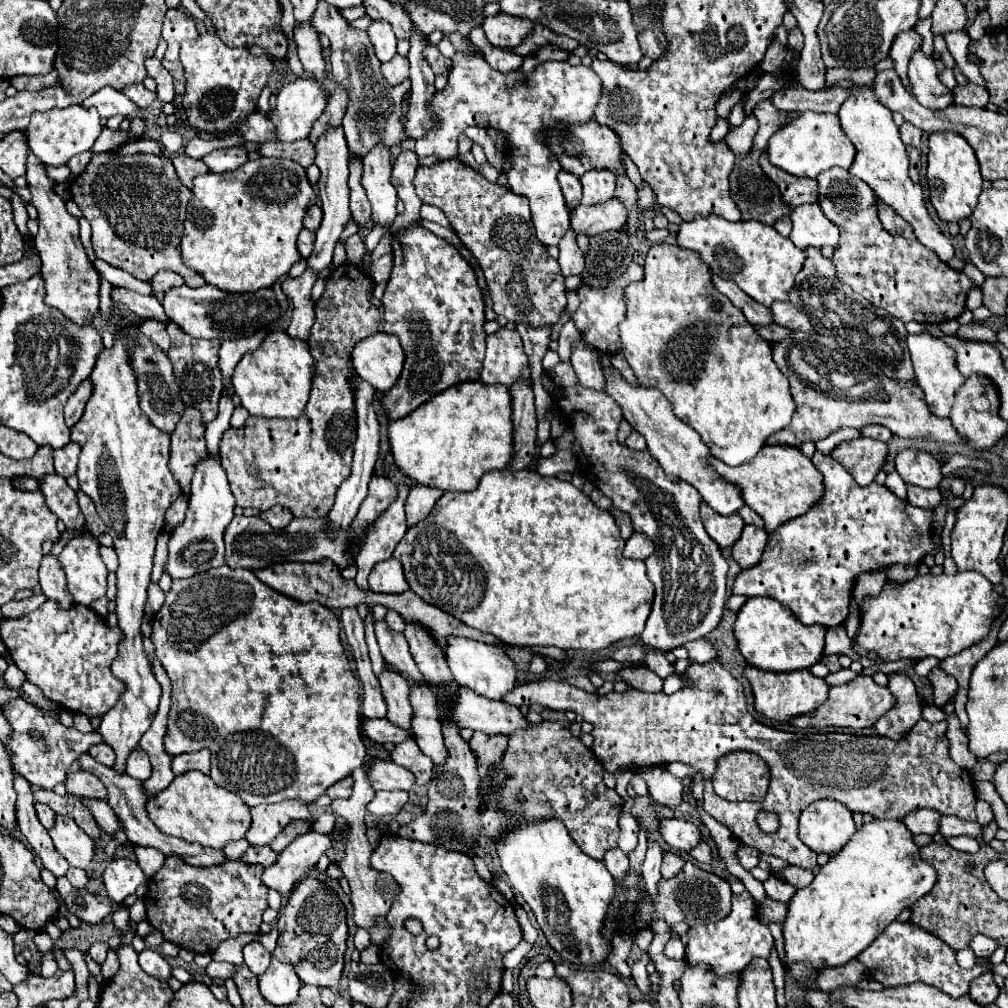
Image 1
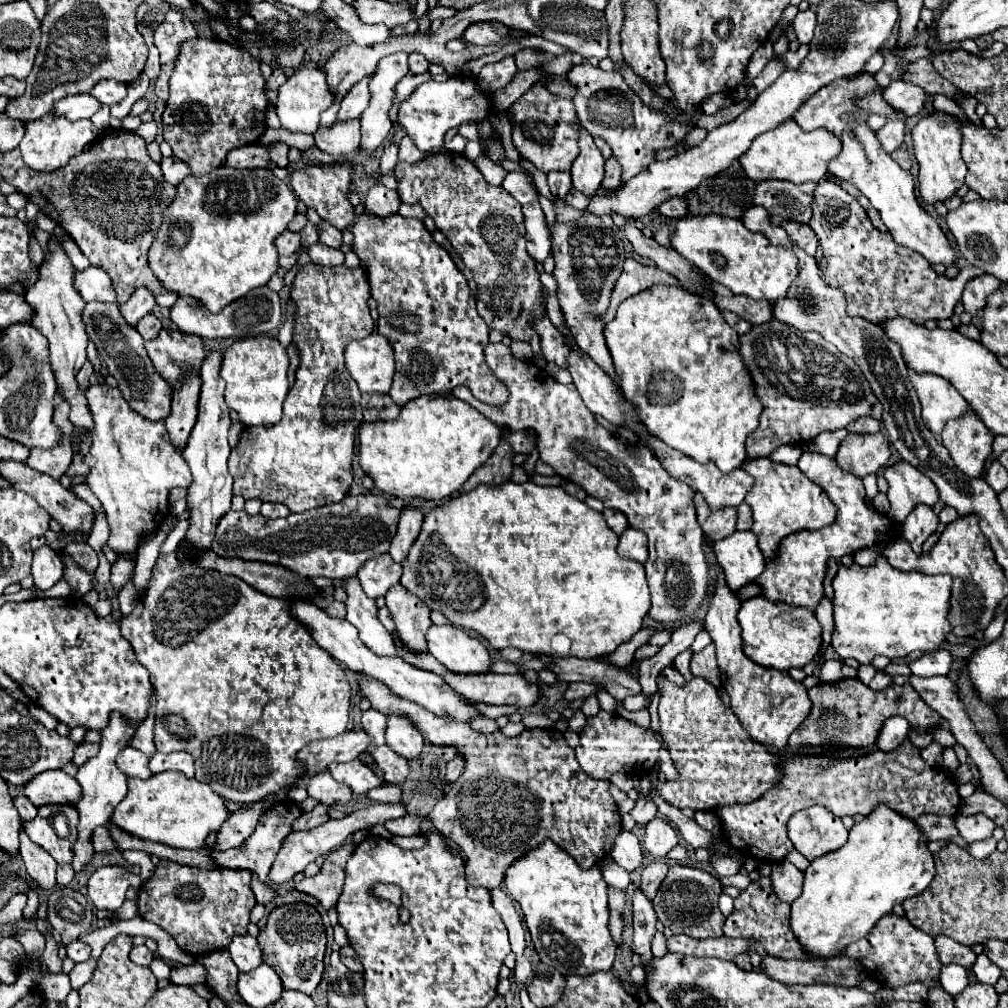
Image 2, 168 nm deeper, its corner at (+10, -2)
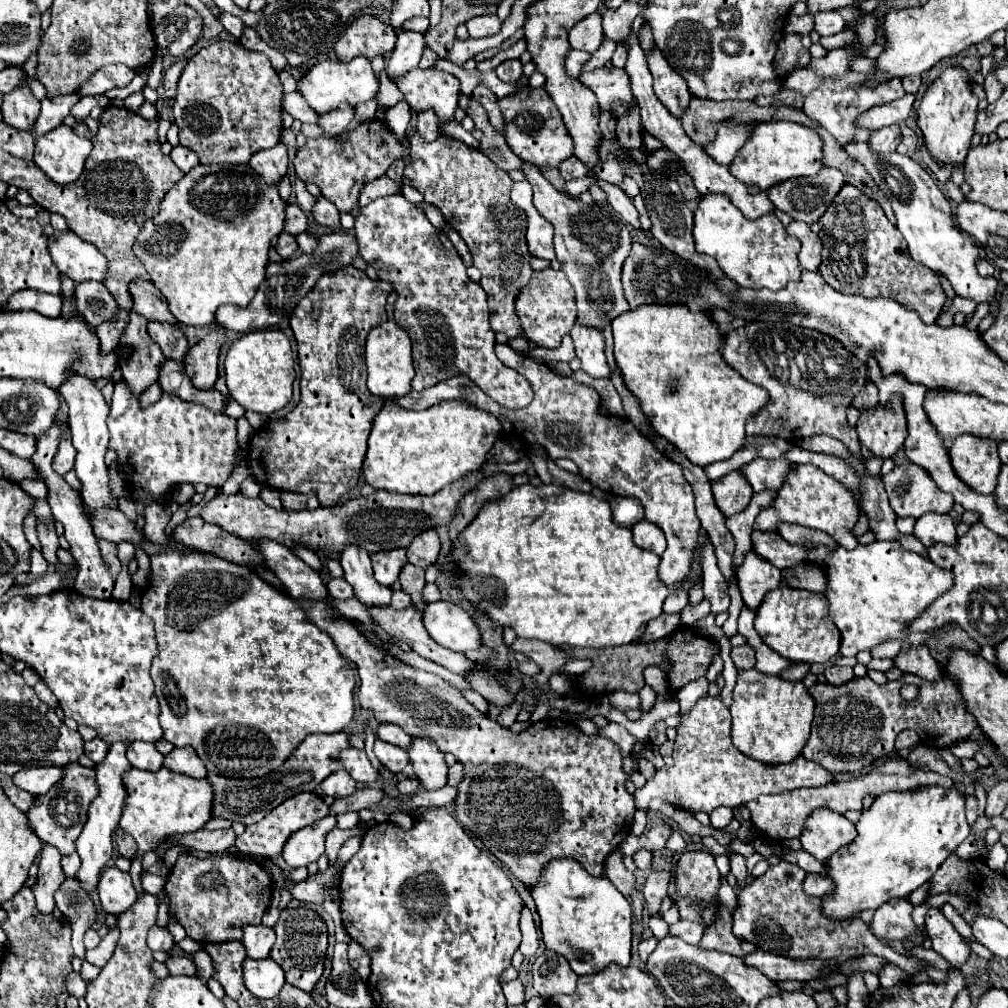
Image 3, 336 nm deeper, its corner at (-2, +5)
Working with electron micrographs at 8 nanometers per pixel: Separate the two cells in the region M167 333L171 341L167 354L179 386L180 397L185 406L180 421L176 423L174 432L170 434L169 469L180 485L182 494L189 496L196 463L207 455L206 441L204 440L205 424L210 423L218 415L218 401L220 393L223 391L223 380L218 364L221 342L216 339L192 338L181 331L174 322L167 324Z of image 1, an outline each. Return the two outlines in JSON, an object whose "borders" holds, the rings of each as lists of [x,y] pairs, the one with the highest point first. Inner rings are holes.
{"borders":[[[[174,322],[167,324],[167,333],[171,341],[167,354],[172,363],[182,402],[184,406],[200,410],[202,422],[208,424],[218,415],[218,401],[223,391],[223,380],[218,364],[221,342],[216,339],[192,338],[181,331]]],[[[185,406],[180,421],[170,434],[169,469],[180,485],[182,494],[186,496],[191,492],[196,463],[207,455],[205,429],[200,410]]]]}

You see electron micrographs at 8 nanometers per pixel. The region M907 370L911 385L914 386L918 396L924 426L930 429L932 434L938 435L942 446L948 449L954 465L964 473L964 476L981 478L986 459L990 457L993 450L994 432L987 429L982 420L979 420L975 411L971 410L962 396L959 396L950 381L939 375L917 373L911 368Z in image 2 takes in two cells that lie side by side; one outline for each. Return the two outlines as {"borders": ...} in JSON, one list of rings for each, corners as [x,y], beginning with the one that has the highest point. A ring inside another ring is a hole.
{"borders":[[[[907,370],[921,406],[923,424],[932,434],[939,435],[950,419],[971,411],[969,404],[944,377]]],[[[974,410],[950,419],[938,435],[954,465],[964,476],[981,478],[986,459],[992,453],[994,432],[987,429]]]]}

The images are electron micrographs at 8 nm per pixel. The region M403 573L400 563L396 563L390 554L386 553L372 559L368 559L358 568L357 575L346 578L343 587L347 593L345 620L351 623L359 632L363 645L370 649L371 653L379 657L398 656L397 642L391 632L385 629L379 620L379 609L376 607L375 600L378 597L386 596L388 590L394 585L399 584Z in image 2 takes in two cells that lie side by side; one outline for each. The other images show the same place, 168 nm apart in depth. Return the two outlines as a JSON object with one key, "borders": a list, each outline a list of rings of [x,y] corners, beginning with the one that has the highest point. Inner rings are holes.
{"borders":[[[[386,553],[372,559],[368,559],[358,568],[355,576],[362,586],[363,593],[369,599],[386,596],[388,590],[399,584],[403,573],[400,563],[396,563],[390,554]]],[[[346,578],[343,587],[347,593],[345,620],[359,632],[363,645],[379,657],[398,656],[397,642],[379,620],[379,609],[374,599],[363,593],[359,580]]]]}

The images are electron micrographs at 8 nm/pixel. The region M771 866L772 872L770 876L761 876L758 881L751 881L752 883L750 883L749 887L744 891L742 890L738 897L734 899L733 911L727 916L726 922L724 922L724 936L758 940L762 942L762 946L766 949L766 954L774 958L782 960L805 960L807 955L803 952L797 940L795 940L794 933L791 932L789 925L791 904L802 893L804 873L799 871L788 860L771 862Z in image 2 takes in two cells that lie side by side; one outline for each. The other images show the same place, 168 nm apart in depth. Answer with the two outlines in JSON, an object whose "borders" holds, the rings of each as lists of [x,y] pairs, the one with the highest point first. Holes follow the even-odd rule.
{"borders":[[[[788,860],[771,862],[771,889],[780,901],[792,904],[802,893],[804,873]]],[[[761,876],[758,881],[751,881],[749,887],[746,890],[742,890],[738,897],[733,901],[733,911],[727,916],[726,922],[724,922],[724,936],[730,938],[745,938],[758,940],[762,942],[762,946],[766,949],[766,954],[774,958],[782,960],[805,960],[807,958],[806,953],[803,952],[802,947],[795,940],[794,933],[790,929],[790,913],[791,904],[785,901],[780,901],[775,896],[774,890],[771,889],[770,877]]]]}

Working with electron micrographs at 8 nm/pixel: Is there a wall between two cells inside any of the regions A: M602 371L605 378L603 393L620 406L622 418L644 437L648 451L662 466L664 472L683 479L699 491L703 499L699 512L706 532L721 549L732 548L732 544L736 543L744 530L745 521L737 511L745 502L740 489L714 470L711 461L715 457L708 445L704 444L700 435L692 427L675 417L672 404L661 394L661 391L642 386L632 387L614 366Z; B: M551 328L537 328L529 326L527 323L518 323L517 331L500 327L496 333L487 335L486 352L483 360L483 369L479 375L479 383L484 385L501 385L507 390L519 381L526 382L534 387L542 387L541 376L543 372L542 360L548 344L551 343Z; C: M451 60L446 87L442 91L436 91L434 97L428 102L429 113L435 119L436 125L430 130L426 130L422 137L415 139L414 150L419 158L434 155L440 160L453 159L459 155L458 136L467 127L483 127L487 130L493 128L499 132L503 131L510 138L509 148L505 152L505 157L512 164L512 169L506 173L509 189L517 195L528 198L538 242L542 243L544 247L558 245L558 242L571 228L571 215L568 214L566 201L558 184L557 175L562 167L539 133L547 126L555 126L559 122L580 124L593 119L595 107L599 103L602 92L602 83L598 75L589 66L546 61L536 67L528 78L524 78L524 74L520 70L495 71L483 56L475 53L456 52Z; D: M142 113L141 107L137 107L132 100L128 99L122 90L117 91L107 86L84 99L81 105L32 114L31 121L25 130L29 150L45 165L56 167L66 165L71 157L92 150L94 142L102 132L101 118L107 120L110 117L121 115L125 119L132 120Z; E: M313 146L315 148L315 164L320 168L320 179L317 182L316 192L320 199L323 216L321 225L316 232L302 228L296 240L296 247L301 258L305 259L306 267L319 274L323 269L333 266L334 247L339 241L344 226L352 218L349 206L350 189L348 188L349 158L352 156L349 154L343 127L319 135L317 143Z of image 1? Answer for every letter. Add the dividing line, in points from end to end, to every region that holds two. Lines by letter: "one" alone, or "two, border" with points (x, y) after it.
A: two, border (703, 502), (720, 514), (725, 515), (737, 512)
B: two, border (517, 331), (528, 360), (532, 378)
C: one
D: two, border (81, 106), (92, 107), (100, 118)
E: two, border (315, 232), (313, 248), (305, 260)

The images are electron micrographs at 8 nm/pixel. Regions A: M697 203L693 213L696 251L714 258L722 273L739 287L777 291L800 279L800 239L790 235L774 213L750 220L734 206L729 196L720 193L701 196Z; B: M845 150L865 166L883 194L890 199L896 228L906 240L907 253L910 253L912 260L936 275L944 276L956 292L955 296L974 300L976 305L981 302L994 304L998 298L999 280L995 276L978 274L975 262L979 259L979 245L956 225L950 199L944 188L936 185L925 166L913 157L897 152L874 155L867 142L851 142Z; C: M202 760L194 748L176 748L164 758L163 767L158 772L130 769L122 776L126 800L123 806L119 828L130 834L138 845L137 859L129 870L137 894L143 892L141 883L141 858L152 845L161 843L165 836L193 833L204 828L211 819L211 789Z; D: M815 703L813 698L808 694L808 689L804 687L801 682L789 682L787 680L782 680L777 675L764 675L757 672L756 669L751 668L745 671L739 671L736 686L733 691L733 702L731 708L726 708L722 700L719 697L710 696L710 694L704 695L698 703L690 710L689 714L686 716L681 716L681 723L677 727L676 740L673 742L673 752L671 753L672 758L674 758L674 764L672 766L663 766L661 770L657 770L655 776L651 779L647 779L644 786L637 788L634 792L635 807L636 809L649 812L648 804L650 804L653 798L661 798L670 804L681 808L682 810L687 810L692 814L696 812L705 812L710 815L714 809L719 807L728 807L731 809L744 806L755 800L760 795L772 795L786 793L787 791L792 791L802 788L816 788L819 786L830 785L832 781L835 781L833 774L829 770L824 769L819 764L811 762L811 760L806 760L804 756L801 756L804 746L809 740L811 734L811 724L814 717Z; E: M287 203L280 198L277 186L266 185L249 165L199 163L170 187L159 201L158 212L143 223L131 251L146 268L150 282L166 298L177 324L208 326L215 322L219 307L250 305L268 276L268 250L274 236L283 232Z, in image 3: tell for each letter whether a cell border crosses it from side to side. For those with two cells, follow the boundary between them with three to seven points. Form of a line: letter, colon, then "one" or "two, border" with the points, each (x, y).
A: one
B: one
C: two, border (163, 768), (190, 777), (205, 779)
D: two, border (729, 709), (731, 718), (730, 741), (739, 752), (765, 765), (788, 764), (800, 756)
E: one

